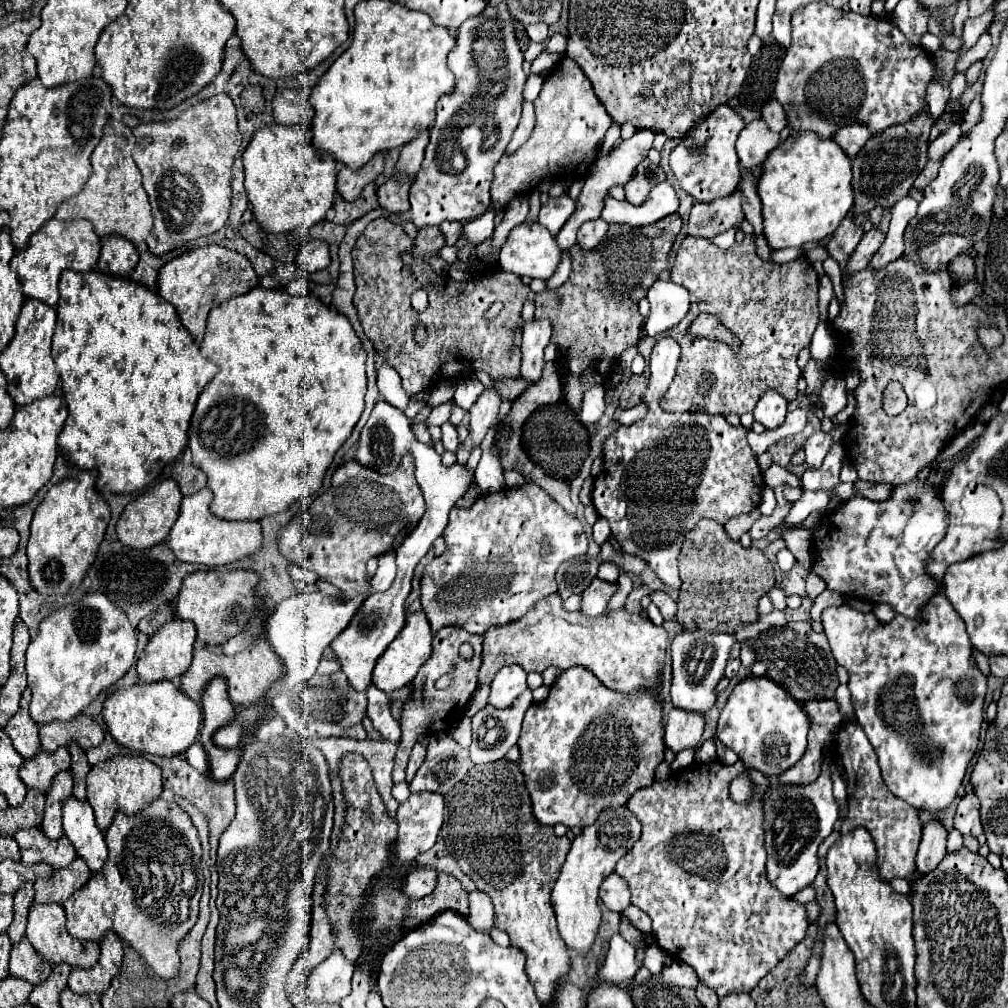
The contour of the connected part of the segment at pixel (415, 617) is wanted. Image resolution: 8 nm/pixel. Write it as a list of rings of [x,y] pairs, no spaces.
[[[417,611],[417,613],[407,615],[401,635],[397,635],[397,639],[393,639],[393,643],[385,649],[385,655],[381,655],[381,659],[377,661],[377,667],[373,669],[373,685],[381,691],[387,691],[387,693],[409,685],[413,681],[413,677],[417,675],[419,667],[429,659],[431,641],[433,641],[433,631],[429,627],[425,613]]]

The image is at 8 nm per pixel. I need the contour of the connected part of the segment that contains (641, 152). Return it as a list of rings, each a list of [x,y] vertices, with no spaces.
[[[639,129],[631,139],[627,139],[627,141],[623,141],[621,145],[617,145],[609,155],[605,155],[605,157],[599,157],[597,161],[595,161],[595,165],[593,165],[593,169],[591,169],[591,175],[587,177],[587,181],[585,181],[585,185],[583,185],[583,189],[581,189],[581,195],[579,195],[579,199],[577,199],[577,209],[573,211],[573,215],[567,219],[567,223],[563,225],[563,229],[559,231],[559,235],[557,235],[557,243],[559,243],[559,247],[561,249],[567,249],[567,247],[571,247],[571,245],[575,245],[577,241],[577,229],[585,223],[585,221],[591,221],[591,219],[597,219],[599,215],[601,215],[601,209],[603,209],[603,197],[609,193],[609,189],[613,187],[613,185],[625,185],[627,183],[627,179],[633,175],[633,171],[635,171],[635,167],[647,157],[647,153],[649,153],[649,149],[651,149],[651,145],[653,145],[653,131],[651,129]]]

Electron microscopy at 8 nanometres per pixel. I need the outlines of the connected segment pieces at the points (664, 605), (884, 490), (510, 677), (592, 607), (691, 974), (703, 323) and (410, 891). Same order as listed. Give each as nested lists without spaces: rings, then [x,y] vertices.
[[[653,591],[653,593],[651,593],[651,601],[659,607],[661,615],[663,615],[667,621],[675,617],[675,613],[677,613],[677,603],[675,603],[667,593],[663,593],[663,591]]]
[[[861,479],[855,481],[855,487],[857,487],[857,493],[867,497],[867,499],[873,499],[873,501],[885,501],[889,499],[891,491],[893,491],[893,485],[877,485],[877,483],[865,483]]]
[[[517,665],[503,667],[491,683],[489,703],[493,703],[499,709],[501,707],[511,707],[511,703],[523,691],[527,691],[527,673]]]
[[[593,579],[593,583],[585,589],[585,597],[583,597],[583,605],[581,611],[585,615],[601,615],[607,607],[607,603],[611,601],[611,597],[617,593],[619,585],[617,583],[605,583],[601,579]]]
[[[673,961],[671,965],[667,965],[661,971],[659,981],[665,985],[679,985],[679,987],[689,987],[689,989],[695,989],[699,983],[697,973],[683,961]]]
[[[699,315],[691,325],[689,325],[689,337],[709,337],[715,341],[721,341],[729,347],[733,347],[735,351],[739,351],[739,339],[725,327],[721,325],[721,321],[713,315]]]
[[[415,865],[405,879],[405,893],[413,899],[421,899],[435,889],[435,883],[437,883],[437,871],[433,871],[431,867]]]

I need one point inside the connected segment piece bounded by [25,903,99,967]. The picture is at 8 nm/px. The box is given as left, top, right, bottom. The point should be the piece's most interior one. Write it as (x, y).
(46, 930)

